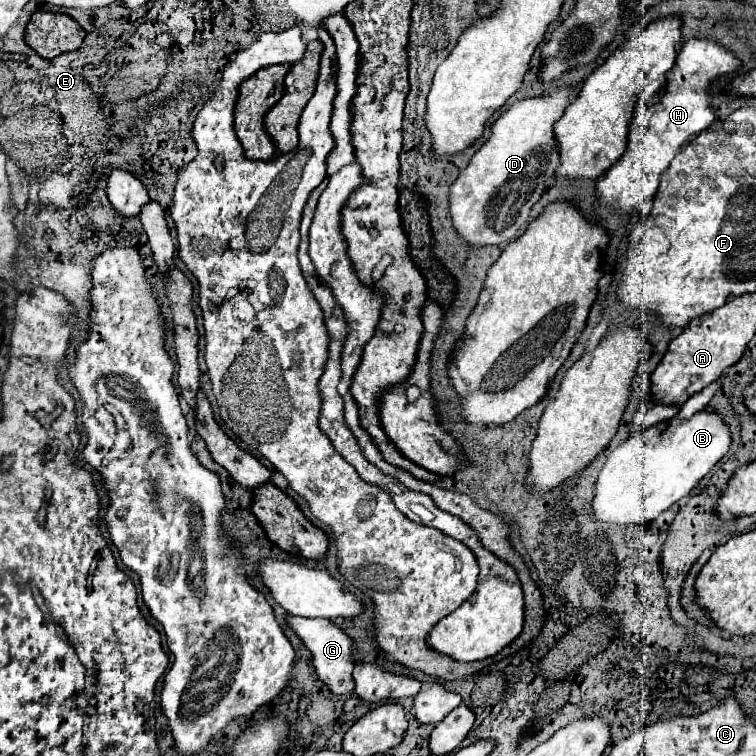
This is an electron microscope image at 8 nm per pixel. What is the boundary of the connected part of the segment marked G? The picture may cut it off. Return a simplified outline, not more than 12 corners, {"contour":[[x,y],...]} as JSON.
{"contour":[[288,616],[318,678],[354,690],[354,638],[326,618]]}

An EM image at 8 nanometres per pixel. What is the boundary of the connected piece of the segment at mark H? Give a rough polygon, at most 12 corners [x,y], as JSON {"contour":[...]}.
{"contour":[[688,40],[664,98],[638,108],[626,152],[596,180],[630,214],[672,158],[716,120],[712,82],[744,62]]}

